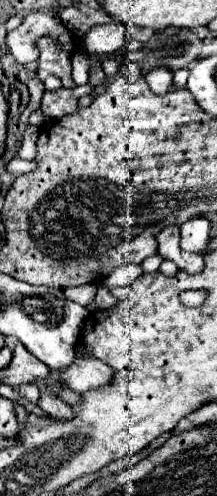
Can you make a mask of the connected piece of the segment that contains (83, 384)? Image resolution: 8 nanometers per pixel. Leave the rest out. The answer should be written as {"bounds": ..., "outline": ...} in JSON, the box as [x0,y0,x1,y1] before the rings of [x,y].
{"bounds":[62,357,112,393],"outline":[[[76,357],[72,367],[62,373],[62,379],[70,385],[70,389],[86,393],[96,387],[104,387],[106,383],[112,383],[112,367],[108,367],[100,359]]]}

